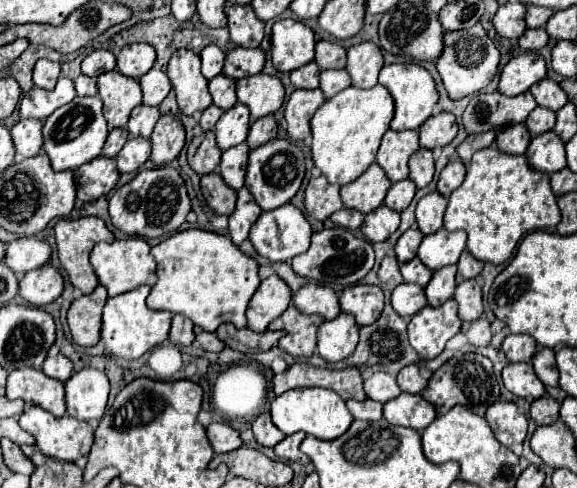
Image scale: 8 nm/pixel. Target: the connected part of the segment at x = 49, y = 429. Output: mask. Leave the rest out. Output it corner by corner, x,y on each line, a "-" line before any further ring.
26,405
26,409
20,415
18,423
24,431
34,435
36,447
42,453
46,453
46,457
56,457
60,461
76,461
78,457
88,455
88,451
92,447
92,441
94,441
94,429
86,421
78,421
70,415
54,417
52,413
44,411
42,407
34,407
34,405

